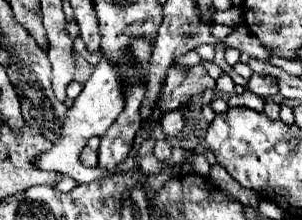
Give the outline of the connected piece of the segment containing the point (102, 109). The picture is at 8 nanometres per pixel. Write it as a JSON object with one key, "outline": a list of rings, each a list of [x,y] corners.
{"outline":[[[105,57],[101,59],[101,63],[95,67],[93,75],[89,77],[89,81],[85,83],[83,91],[79,93],[79,97],[73,101],[73,105],[67,111],[67,117],[63,121],[63,129],[57,141],[53,141],[53,147],[47,149],[45,153],[41,153],[35,159],[37,169],[43,171],[55,171],[55,173],[63,173],[73,177],[77,183],[89,183],[104,177],[106,174],[100,168],[83,167],[83,163],[79,161],[79,153],[83,151],[85,143],[91,137],[101,137],[111,123],[117,119],[117,115],[123,111],[123,91],[121,91],[121,81],[119,81],[119,73],[117,67],[111,65]]]}

